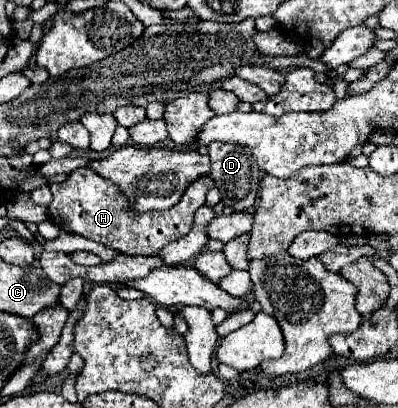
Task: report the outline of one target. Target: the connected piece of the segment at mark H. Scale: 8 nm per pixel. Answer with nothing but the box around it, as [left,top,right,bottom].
[49,167,215,255]

